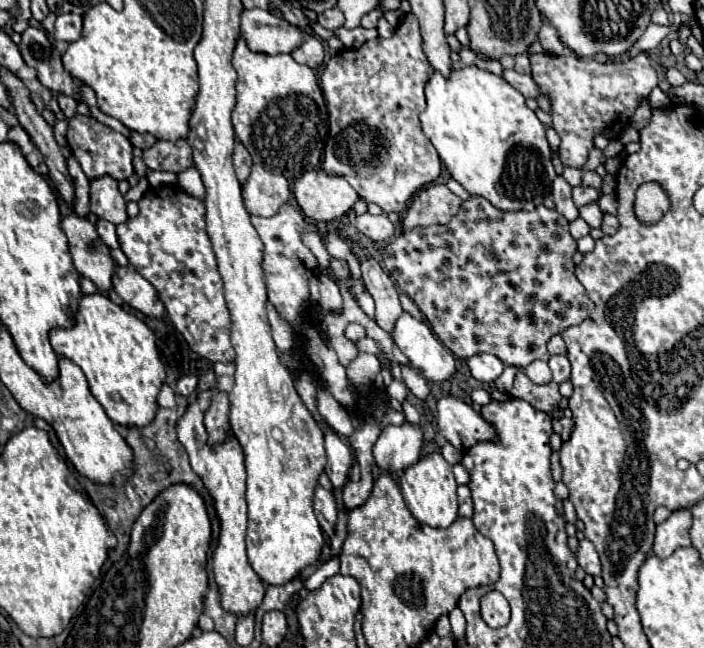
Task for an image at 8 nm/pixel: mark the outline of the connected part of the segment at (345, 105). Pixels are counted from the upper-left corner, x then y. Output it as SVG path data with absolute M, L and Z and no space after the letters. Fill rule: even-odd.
M407 14L403 24L391 38L375 38L357 50L345 50L337 58L329 58L321 74L321 90L329 112L329 140L325 144L321 168L327 174L343 176L365 202L375 202L383 212L403 212L409 198L421 186L437 180L441 174L439 154L431 140L423 134L419 114L425 110L423 88L431 78L433 68L423 52L419 22Z

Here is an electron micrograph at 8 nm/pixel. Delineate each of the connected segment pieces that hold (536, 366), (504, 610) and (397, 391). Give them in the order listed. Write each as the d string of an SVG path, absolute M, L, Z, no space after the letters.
M543 360L531 362L531 364L525 368L525 374L527 374L529 380L535 382L535 384L547 384L547 382L551 382L551 370L549 370L547 362L543 362Z
M491 590L481 598L481 616L491 628L501 628L509 622L509 602L503 594Z
M393 381L387 388L386 392L399 403L402 403L407 398L406 390L408 390L408 388L404 381Z

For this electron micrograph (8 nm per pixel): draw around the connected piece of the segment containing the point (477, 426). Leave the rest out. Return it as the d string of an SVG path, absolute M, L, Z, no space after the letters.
M451 396L437 402L437 424L441 436L457 450L467 450L479 440L499 441L498 435L491 432L491 424L479 412Z

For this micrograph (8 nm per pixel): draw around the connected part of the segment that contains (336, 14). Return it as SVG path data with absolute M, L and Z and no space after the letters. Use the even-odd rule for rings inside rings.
M331 8L331 10L325 10L323 14L319 14L317 22L327 30L335 30L343 24L343 14L341 14L339 8Z

